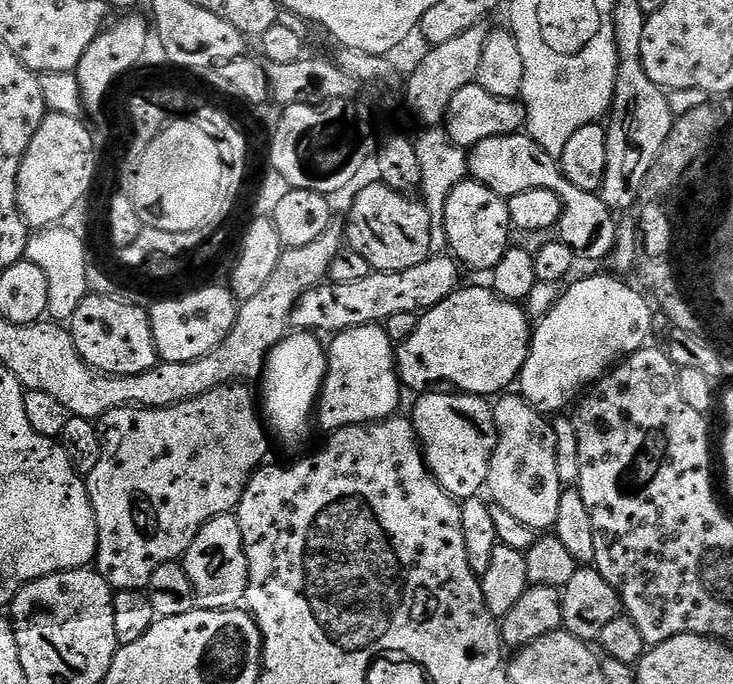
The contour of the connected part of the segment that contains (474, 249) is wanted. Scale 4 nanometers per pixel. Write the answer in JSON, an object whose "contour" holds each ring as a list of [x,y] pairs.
{"contour":[[[465,178],[450,191],[450,196],[446,200],[445,226],[451,255],[465,269],[477,268],[478,271],[487,273],[489,270],[496,268],[498,262],[502,262],[502,254],[506,254],[506,250],[510,247],[509,236],[513,227],[507,199],[499,196],[494,190],[487,188],[482,182],[473,178]]]}

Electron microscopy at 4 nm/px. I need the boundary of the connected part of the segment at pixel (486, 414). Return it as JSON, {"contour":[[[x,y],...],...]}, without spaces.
{"contour":[[[428,390],[416,400],[412,408],[410,419],[416,439],[419,440],[424,453],[424,460],[428,463],[428,470],[434,479],[440,483],[442,490],[449,492],[457,502],[471,501],[485,491],[488,483],[488,471],[492,455],[496,449],[496,423],[492,413],[493,405],[483,396],[461,394],[456,390]]]}

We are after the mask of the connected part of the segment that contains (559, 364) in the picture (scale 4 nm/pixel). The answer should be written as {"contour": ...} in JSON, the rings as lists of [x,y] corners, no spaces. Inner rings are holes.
{"contour":[[[603,275],[588,276],[577,284],[569,283],[567,285],[569,288],[565,287],[561,291],[556,305],[535,325],[532,344],[528,348],[528,357],[520,371],[518,392],[527,404],[532,404],[539,412],[553,414],[552,412],[562,411],[568,403],[571,405],[585,389],[595,385],[596,381],[609,369],[649,343],[648,335],[652,332],[654,308],[648,300],[649,305],[644,301],[645,293],[635,292],[630,285],[616,280],[620,278],[615,275]]]}

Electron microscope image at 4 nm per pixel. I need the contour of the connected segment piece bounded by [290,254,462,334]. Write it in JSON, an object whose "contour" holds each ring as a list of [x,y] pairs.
{"contour":[[[443,254],[431,255],[426,262],[410,266],[410,270],[372,270],[368,277],[356,282],[325,282],[301,294],[292,311],[290,324],[301,332],[335,334],[367,324],[383,325],[394,314],[423,314],[438,306],[438,302],[450,298],[450,294],[461,287],[460,272],[461,265],[451,255]]]}

